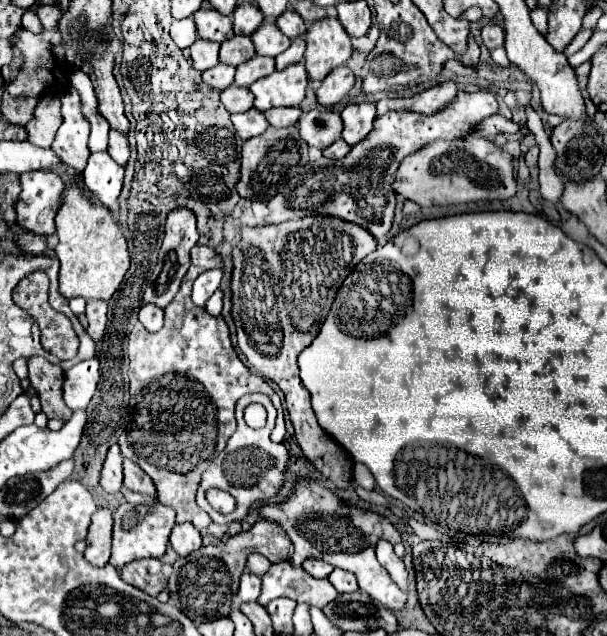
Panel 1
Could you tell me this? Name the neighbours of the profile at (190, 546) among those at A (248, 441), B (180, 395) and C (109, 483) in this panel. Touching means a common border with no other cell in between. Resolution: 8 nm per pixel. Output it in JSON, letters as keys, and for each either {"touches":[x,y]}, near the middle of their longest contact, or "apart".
{"A":"apart","B":{"touches":[191,522]},"C":"apart"}

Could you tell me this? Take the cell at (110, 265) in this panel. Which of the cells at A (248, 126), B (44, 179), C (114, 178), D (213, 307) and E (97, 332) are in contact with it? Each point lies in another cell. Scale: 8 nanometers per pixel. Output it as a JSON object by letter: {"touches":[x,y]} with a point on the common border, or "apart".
{"A":"apart","B":{"touches":[58,210]},"C":{"touches":[104,206]},"D":"apart","E":{"touches":[97,299]}}

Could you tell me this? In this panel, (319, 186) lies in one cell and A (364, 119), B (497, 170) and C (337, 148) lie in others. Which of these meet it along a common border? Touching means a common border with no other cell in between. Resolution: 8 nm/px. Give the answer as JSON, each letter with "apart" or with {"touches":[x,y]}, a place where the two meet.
{"A":{"touches":[366,134]},"B":{"touches":[417,151]},"C":{"touches":[337,158]}}

